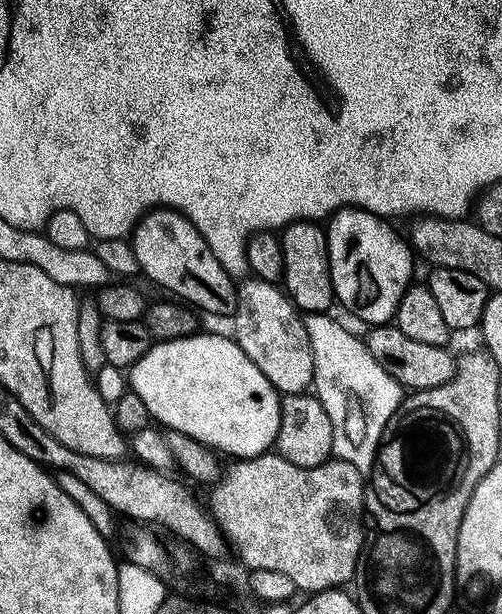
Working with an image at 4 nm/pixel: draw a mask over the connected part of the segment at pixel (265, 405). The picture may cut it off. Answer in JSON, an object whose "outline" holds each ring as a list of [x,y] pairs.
{"outline":[[[195,333],[183,339],[173,339],[172,341],[164,341],[163,343],[155,342],[148,349],[148,353],[144,353],[144,357],[140,357],[140,361],[136,361],[136,365],[129,368],[129,390],[134,391],[136,397],[140,397],[140,401],[144,401],[144,405],[148,405],[150,419],[163,428],[171,431],[179,431],[188,437],[192,437],[197,443],[203,443],[205,447],[217,449],[219,452],[222,450],[226,455],[234,455],[230,457],[237,457],[238,459],[255,459],[258,455],[267,454],[278,441],[280,405],[282,404],[280,393],[274,388],[272,381],[268,381],[268,377],[264,377],[264,373],[260,373],[260,369],[256,369],[256,365],[252,365],[252,361],[244,353],[244,349],[240,349],[240,345],[234,342],[233,338],[226,336],[225,339],[222,335],[202,334],[203,333]]]}

